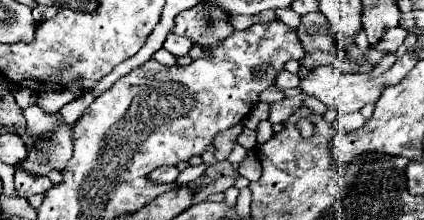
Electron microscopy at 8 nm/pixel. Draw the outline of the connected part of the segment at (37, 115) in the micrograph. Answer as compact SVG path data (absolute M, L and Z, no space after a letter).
M39 105L25 109L27 133L35 137L35 151L27 155L17 167L33 173L47 175L51 169L63 169L71 159L71 127L55 125L55 115L47 115Z

